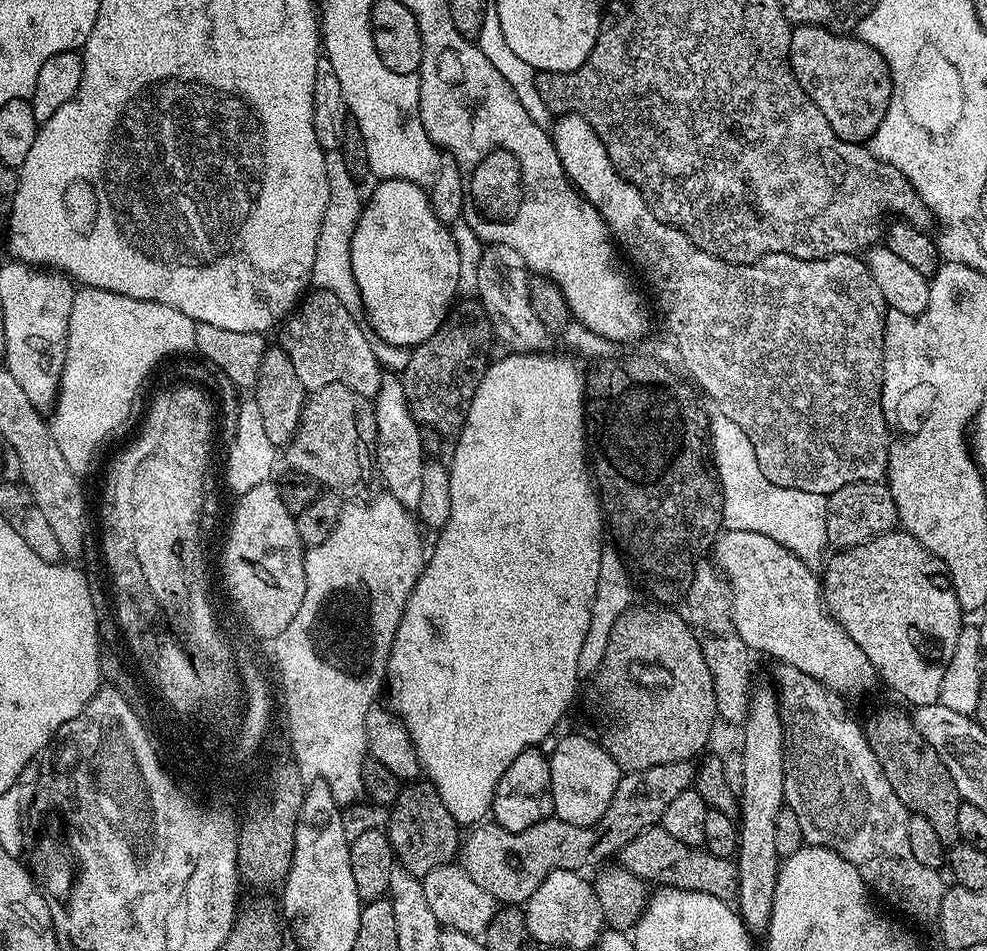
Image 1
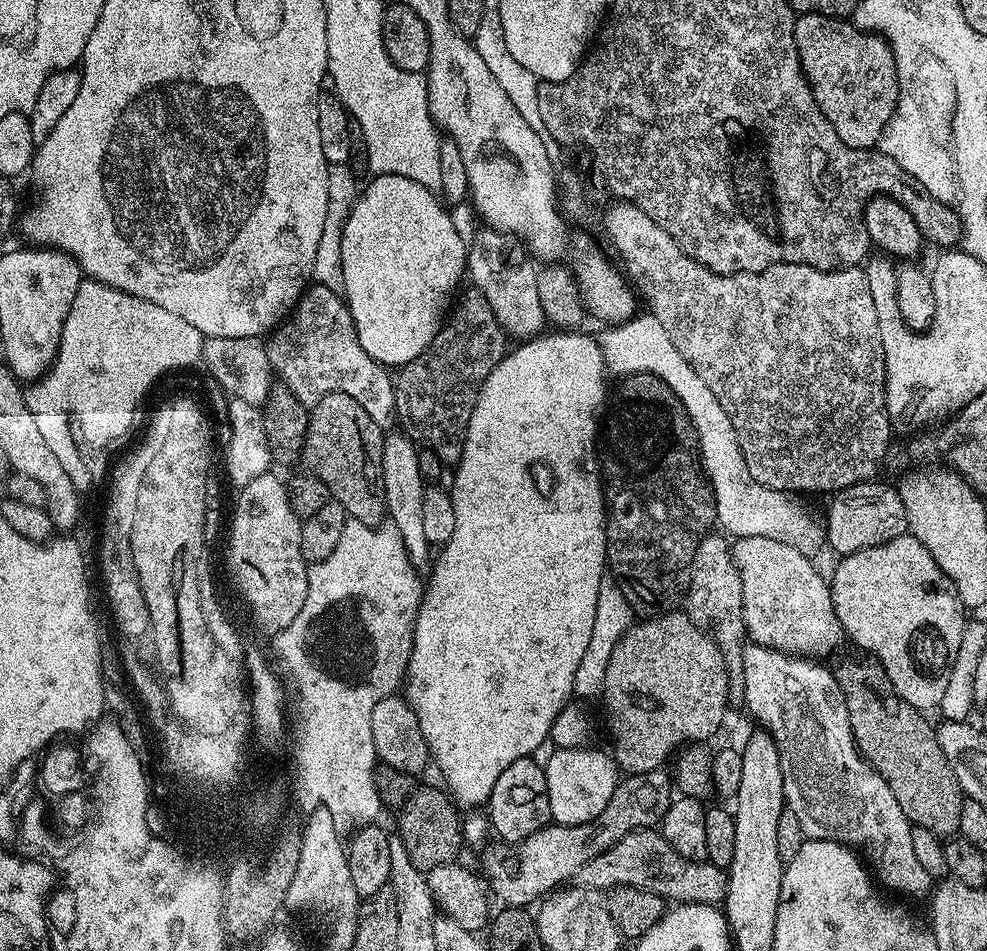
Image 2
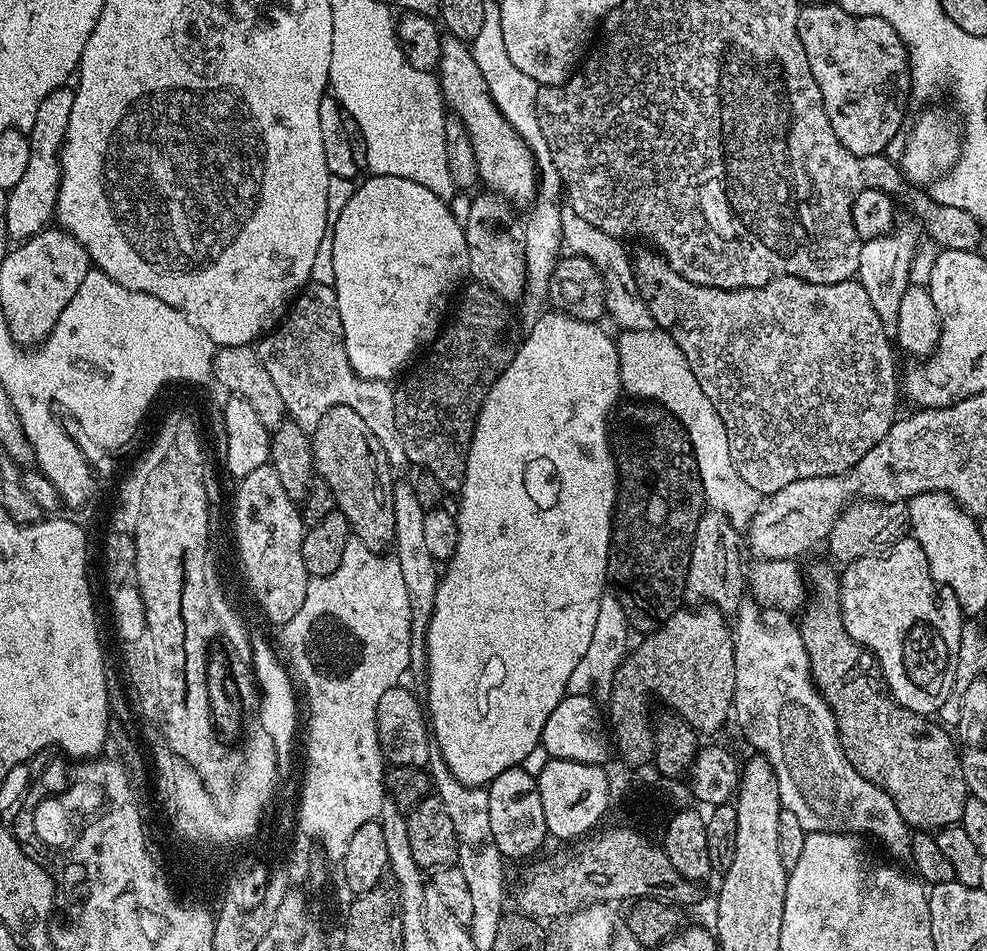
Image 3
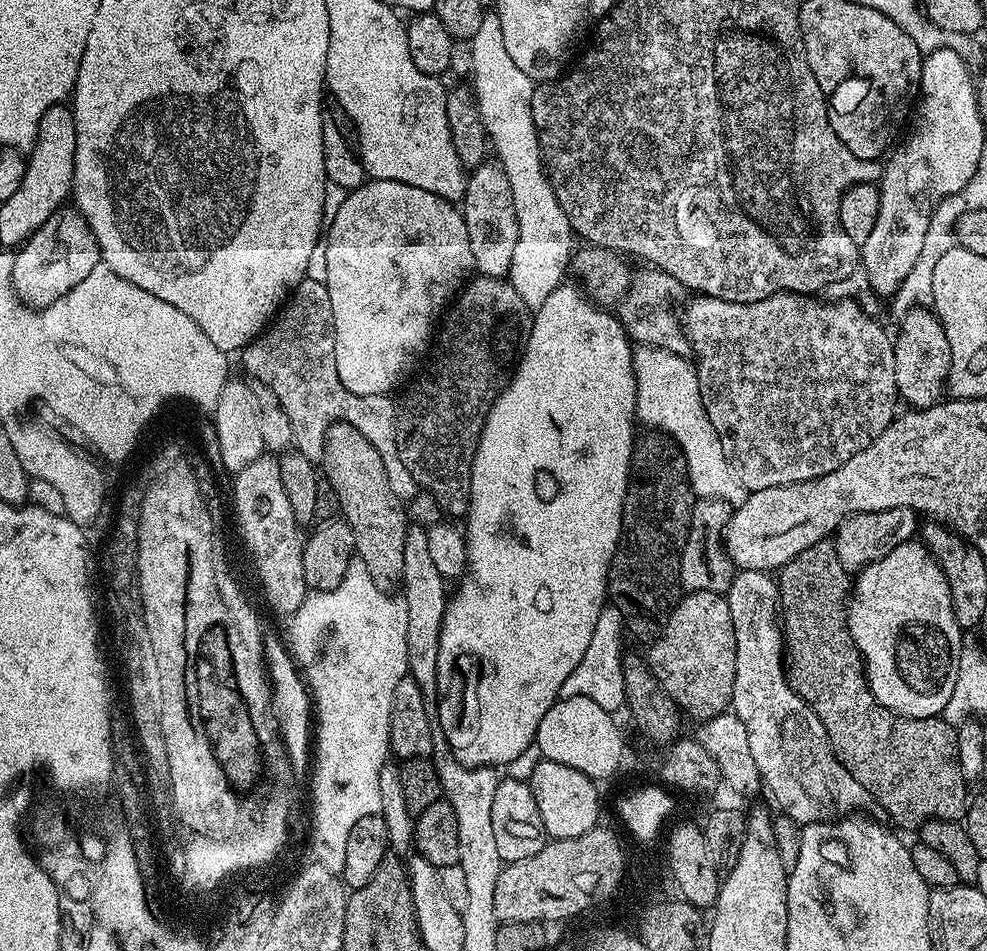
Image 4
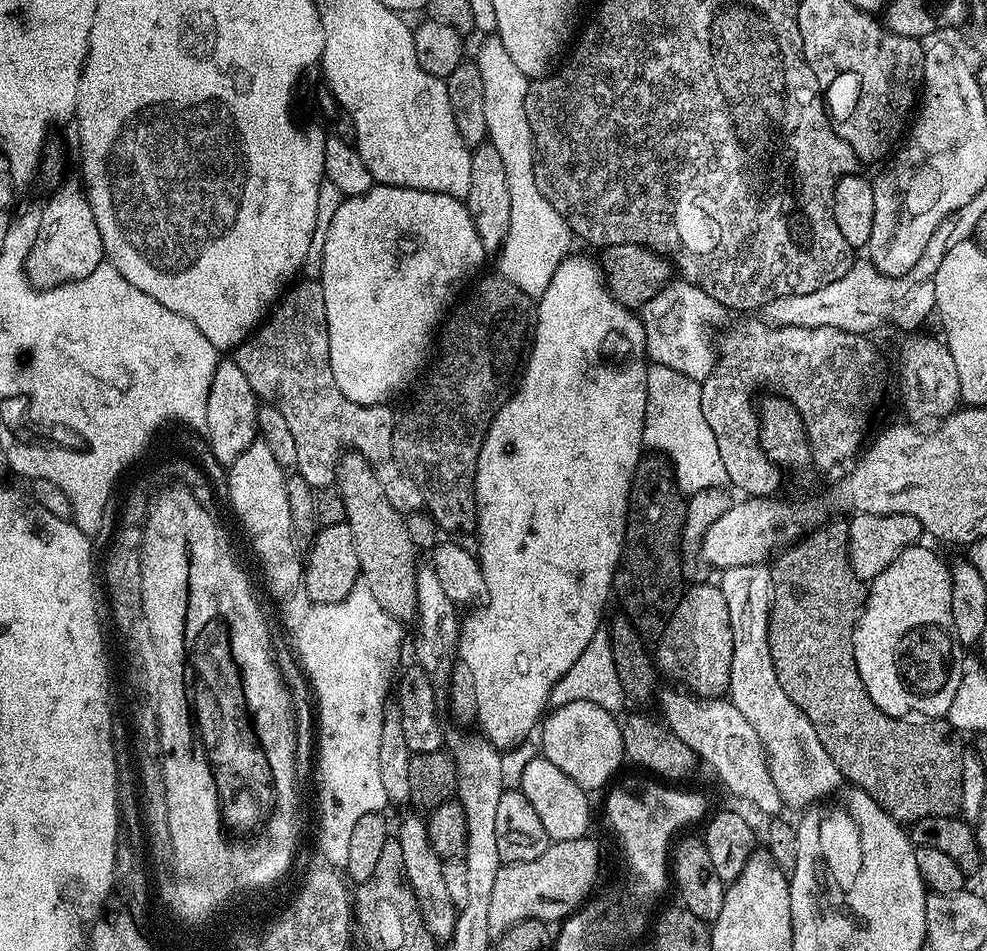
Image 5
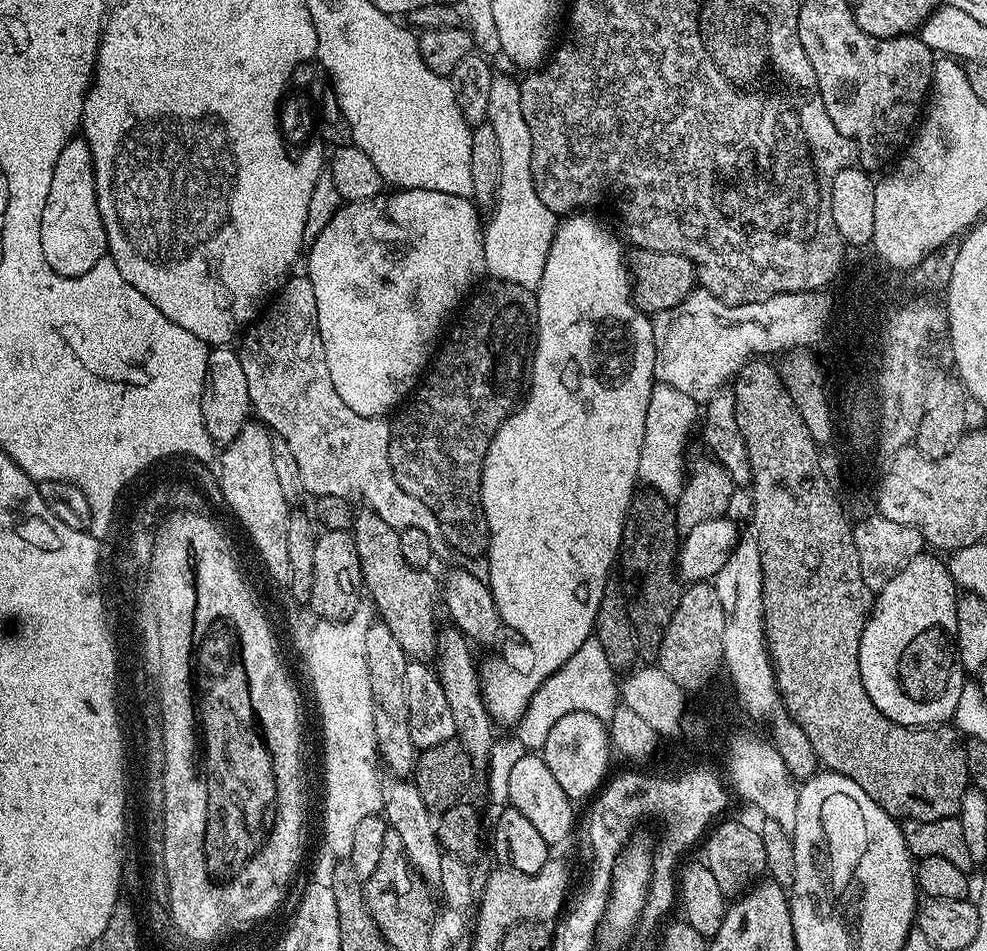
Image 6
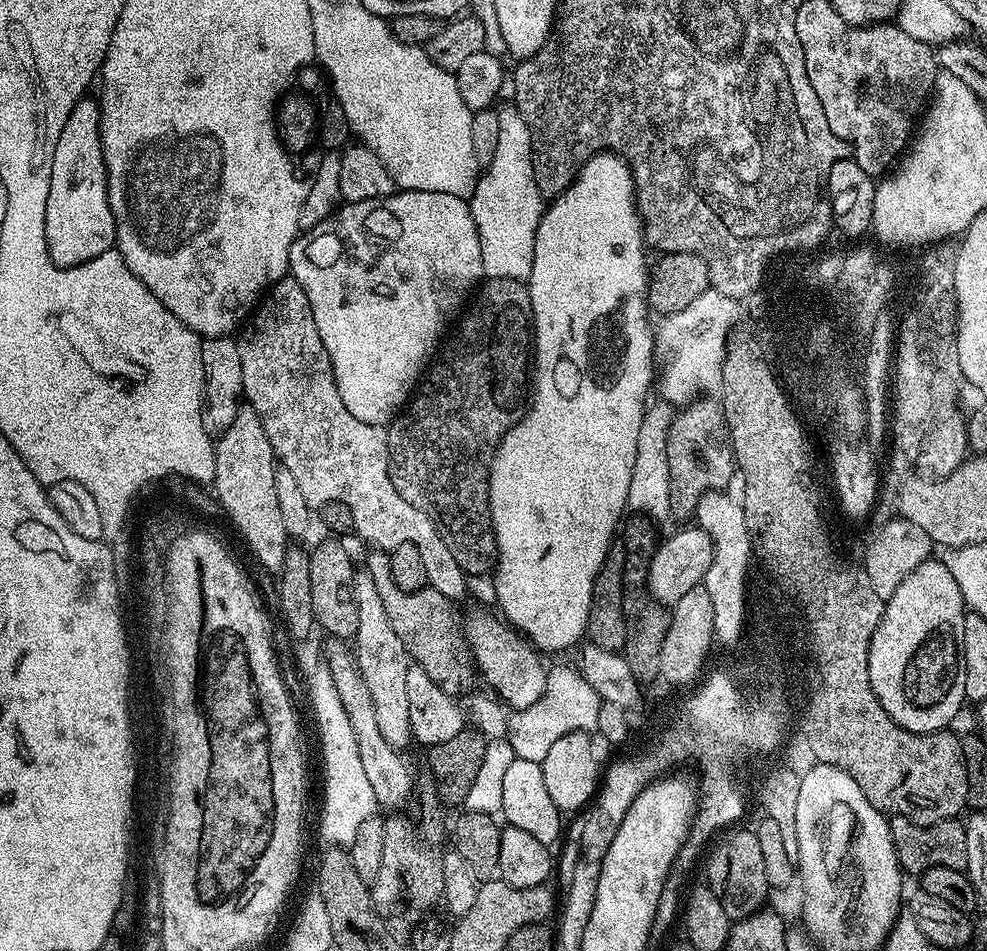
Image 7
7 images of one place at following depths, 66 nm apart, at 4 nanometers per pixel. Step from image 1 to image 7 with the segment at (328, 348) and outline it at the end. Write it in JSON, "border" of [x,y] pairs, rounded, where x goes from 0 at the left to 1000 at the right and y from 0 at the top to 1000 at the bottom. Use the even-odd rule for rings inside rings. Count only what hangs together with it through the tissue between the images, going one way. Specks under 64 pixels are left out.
{"border":[[[287,290],[273,302],[265,319],[246,342],[239,367],[245,376],[246,420],[261,435],[261,440],[265,440],[270,461],[274,461],[281,485],[298,498],[310,528],[314,532],[351,528],[351,532],[355,532],[355,540],[359,540],[360,563],[378,572],[378,577],[398,578],[408,571],[418,571],[428,583],[431,611],[453,631],[465,632],[465,627],[474,623],[472,603],[466,598],[464,591],[460,591],[460,583],[452,578],[452,570],[448,570],[437,545],[428,540],[428,536],[415,532],[415,528],[399,515],[399,507],[393,497],[392,453],[383,446],[363,444],[363,440],[351,431],[351,423],[347,423],[347,414],[342,414],[334,372],[322,351],[322,343],[318,343],[316,323],[310,307],[297,290]]]}

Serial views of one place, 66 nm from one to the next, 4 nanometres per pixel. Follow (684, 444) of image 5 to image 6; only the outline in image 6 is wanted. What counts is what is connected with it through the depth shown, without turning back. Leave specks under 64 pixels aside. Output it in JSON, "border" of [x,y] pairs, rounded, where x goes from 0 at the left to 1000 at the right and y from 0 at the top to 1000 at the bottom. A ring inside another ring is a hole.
{"border":[[[666,402],[661,405],[659,427],[655,431],[655,456],[650,461],[650,477],[646,486],[649,510],[668,517],[674,524],[688,523],[691,501],[685,495],[693,484],[693,466],[697,463],[697,453],[704,446],[706,449],[707,425],[699,414],[691,414],[691,410],[683,410],[683,406],[678,404]]]}

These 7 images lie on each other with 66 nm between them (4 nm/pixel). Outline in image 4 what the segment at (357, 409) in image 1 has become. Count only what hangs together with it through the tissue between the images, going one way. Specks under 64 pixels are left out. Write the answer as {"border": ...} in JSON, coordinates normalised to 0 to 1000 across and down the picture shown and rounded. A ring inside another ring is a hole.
{"border":[[[336,446],[328,457],[327,504],[342,519],[347,545],[355,553],[361,571],[361,585],[371,595],[383,617],[397,620],[408,611],[407,574],[415,554],[413,539],[401,525],[387,490],[387,477],[359,448]]]}

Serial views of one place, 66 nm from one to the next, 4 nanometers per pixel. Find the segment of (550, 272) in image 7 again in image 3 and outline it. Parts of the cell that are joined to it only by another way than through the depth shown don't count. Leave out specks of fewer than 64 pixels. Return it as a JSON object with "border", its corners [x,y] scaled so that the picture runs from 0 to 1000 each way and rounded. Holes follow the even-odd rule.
{"border":[[[555,326],[550,330],[544,331],[543,336],[539,341],[539,346],[534,346],[533,352],[527,359],[527,365],[524,366],[521,376],[517,381],[517,385],[513,385],[513,389],[509,392],[503,401],[498,404],[497,410],[492,414],[488,431],[482,441],[482,451],[480,452],[480,461],[476,465],[476,477],[472,486],[472,498],[470,506],[464,518],[466,525],[466,535],[461,535],[460,542],[462,545],[462,552],[464,553],[464,574],[460,578],[460,583],[452,590],[452,596],[449,598],[446,615],[444,616],[444,625],[440,625],[440,646],[434,655],[434,666],[430,669],[430,681],[434,685],[434,718],[432,720],[432,729],[434,728],[434,736],[432,732],[432,752],[436,758],[436,770],[440,775],[441,785],[448,789],[448,797],[452,801],[452,805],[456,805],[456,810],[460,814],[460,818],[464,818],[470,824],[475,824],[478,829],[493,826],[498,823],[501,818],[505,818],[505,814],[509,814],[509,810],[517,810],[518,808],[530,804],[533,793],[537,793],[537,789],[541,789],[541,784],[548,782],[548,774],[550,772],[550,764],[553,762],[553,757],[560,750],[561,744],[569,738],[571,732],[575,731],[574,717],[578,714],[578,709],[581,708],[582,702],[590,693],[590,688],[597,682],[598,673],[601,670],[602,658],[605,656],[607,633],[609,633],[614,617],[617,613],[616,609],[616,579],[620,577],[620,548],[624,536],[624,519],[626,516],[626,502],[624,498],[624,482],[622,478],[622,467],[618,462],[618,446],[616,450],[616,436],[620,433],[620,428],[624,425],[624,420],[630,416],[630,405],[628,402],[628,382],[626,381],[626,368],[624,367],[624,360],[621,350],[616,350],[614,346],[607,345],[607,340],[598,336],[587,336],[581,332],[575,332],[573,329],[566,326]]]}

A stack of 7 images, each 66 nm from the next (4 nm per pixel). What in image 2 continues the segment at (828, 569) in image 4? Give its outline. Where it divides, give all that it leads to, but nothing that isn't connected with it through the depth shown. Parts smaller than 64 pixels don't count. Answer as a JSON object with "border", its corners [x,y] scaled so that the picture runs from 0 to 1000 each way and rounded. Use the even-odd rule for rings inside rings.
{"border":[[[882,693],[879,694],[855,694],[845,702],[847,717],[851,721],[851,731],[859,748],[859,758],[861,768],[865,772],[867,787],[871,794],[891,812],[892,817],[904,828],[906,839],[910,839],[910,848],[914,848],[914,856],[921,858],[927,870],[942,873],[953,881],[964,881],[972,876],[975,848],[979,840],[977,830],[973,828],[973,819],[967,814],[963,801],[958,801],[958,793],[954,793],[954,784],[950,784],[948,766],[936,754],[939,752],[907,730],[895,732],[894,729],[883,725],[899,725],[901,718],[895,700]]]}

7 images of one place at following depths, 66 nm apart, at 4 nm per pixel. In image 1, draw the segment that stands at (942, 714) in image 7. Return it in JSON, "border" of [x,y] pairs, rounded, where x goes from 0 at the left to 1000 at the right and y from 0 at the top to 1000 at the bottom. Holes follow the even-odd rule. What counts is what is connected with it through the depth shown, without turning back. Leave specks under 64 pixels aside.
{"border":[[[915,557],[887,564],[876,572],[856,576],[846,584],[843,590],[838,590],[835,606],[833,601],[835,634],[843,651],[850,654],[869,679],[873,679],[891,714],[895,718],[897,715],[914,735],[921,736],[924,742],[949,739],[954,713],[958,713],[958,700],[963,700],[975,659],[975,640],[956,592]]]}

